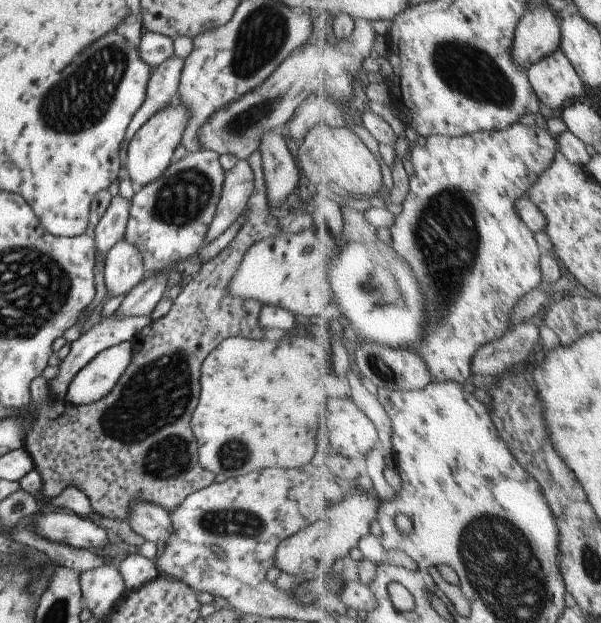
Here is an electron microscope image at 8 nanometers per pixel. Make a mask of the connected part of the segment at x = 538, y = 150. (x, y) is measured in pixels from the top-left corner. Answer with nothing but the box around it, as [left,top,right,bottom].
[392,123,560,384]

